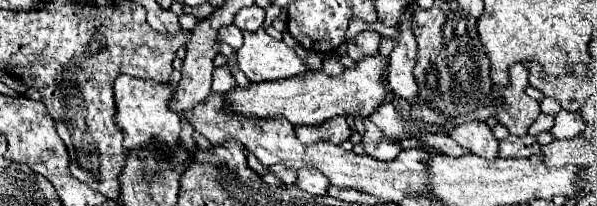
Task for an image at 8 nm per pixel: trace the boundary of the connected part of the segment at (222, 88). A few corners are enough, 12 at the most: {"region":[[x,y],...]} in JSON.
{"region":[[229,65],[213,71],[213,93],[229,93],[237,87]]}

